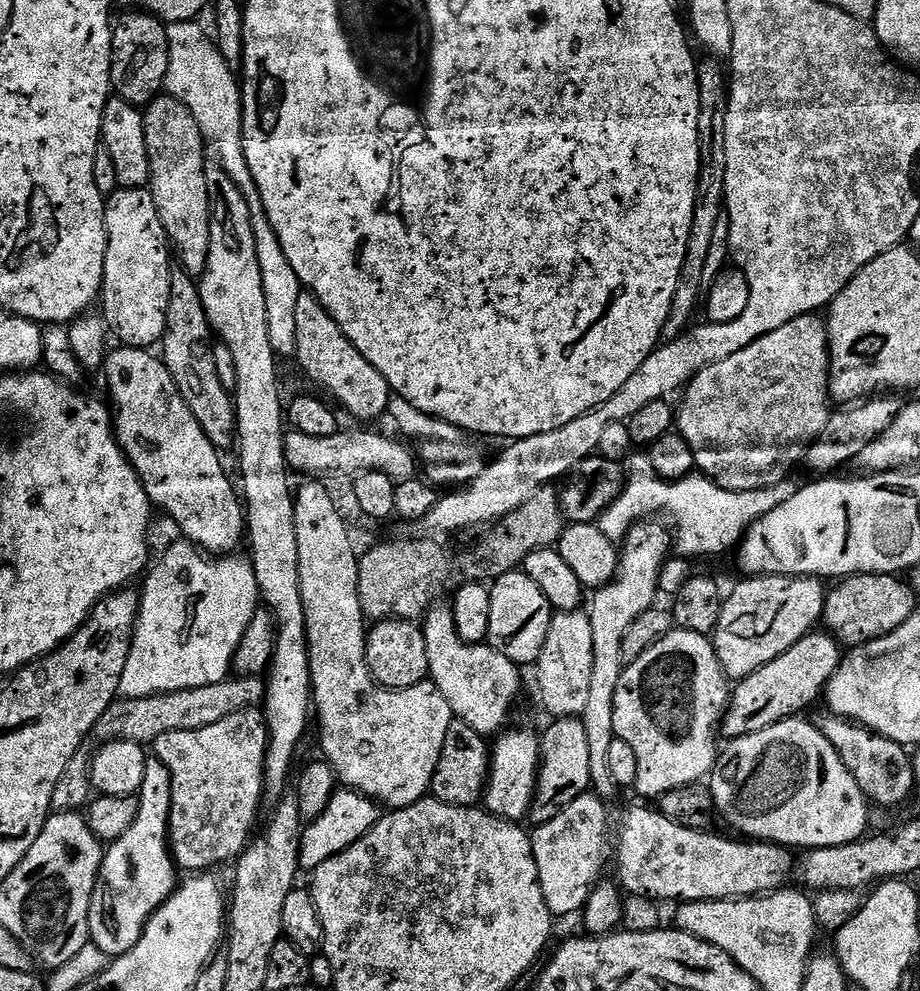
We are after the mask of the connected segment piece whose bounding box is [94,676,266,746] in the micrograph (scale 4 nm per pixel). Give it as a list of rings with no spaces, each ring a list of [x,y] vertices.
[[[236,676],[214,686],[198,686],[194,690],[163,692],[160,696],[147,696],[126,700],[117,698],[98,718],[94,729],[97,741],[125,740],[141,746],[151,745],[164,732],[181,732],[182,730],[202,730],[202,726],[214,726],[235,712],[245,708],[263,705],[266,684],[258,676]]]

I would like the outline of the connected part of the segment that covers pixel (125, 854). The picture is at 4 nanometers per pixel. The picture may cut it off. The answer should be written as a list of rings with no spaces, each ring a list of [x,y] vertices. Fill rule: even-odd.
[[[149,758],[146,762],[138,799],[140,805],[130,830],[107,845],[90,902],[88,935],[91,943],[100,947],[109,958],[120,956],[135,946],[148,925],[148,919],[178,887],[178,869],[167,842],[172,783],[161,760]]]

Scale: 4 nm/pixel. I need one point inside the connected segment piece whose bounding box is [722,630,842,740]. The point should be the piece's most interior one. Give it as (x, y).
(778, 691)

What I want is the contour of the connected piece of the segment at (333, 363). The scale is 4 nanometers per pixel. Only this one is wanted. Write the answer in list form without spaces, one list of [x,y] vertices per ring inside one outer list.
[[[301,291],[298,307],[292,315],[294,333],[294,360],[320,388],[325,388],[356,420],[376,420],[388,411],[390,389],[386,378],[358,354],[358,350],[342,334],[338,322],[330,318],[326,309],[318,303],[311,292]]]

